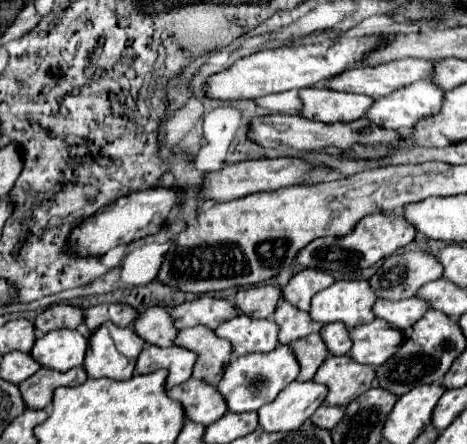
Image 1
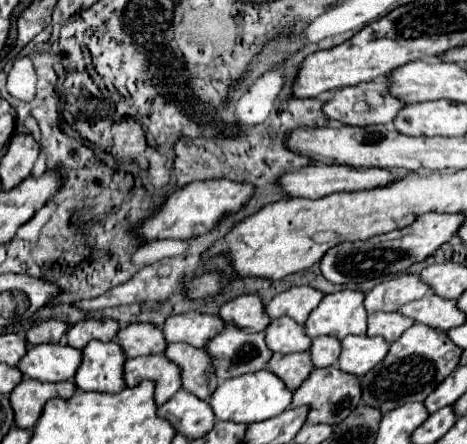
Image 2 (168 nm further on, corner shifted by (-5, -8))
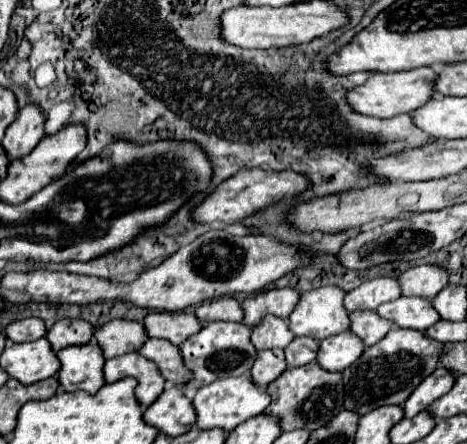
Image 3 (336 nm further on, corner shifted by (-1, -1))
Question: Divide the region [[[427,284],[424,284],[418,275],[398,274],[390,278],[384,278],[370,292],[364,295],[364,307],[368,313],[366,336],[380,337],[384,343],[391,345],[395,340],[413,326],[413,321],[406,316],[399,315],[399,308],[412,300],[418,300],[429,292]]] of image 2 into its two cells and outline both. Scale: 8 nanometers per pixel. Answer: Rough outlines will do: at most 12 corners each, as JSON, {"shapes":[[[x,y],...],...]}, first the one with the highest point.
{"shapes":[[[418,275],[384,278],[364,295],[367,313],[397,312],[429,292]],[[398,311],[368,313],[366,336],[391,345],[413,324]]]}

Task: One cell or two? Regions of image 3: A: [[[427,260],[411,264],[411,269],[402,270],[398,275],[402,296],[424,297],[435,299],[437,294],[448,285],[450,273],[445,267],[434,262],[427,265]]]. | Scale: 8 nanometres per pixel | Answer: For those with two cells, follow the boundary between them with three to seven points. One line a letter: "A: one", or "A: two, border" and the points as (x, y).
A: one

